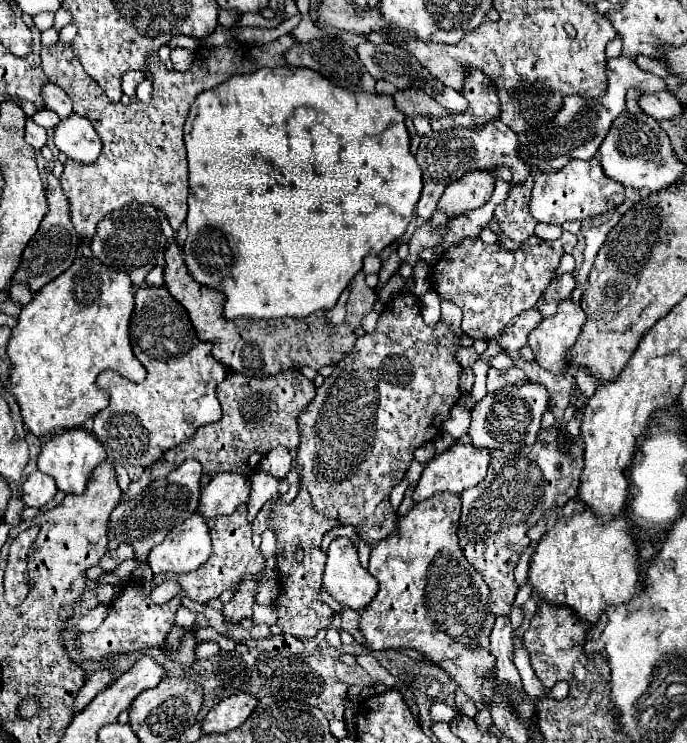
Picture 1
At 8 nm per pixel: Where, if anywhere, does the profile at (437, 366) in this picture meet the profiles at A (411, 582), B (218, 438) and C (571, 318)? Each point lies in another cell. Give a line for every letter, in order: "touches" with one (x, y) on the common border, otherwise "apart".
A: touches (389, 535)
B: touches (301, 411)
C: apart

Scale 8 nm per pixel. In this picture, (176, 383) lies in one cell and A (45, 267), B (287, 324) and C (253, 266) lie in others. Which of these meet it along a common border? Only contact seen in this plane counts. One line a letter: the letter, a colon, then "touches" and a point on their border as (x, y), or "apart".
A: apart
B: touches (195, 329)
C: apart

